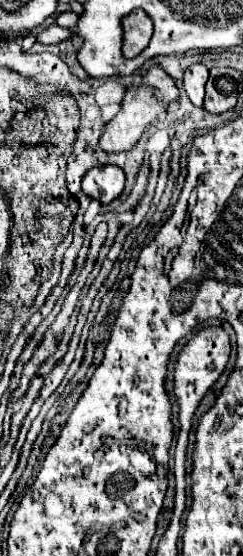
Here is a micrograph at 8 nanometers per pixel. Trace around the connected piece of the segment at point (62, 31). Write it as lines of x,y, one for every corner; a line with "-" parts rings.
54,24
54,28
46,28
44,32
40,32
40,34
36,36
36,40
38,40
40,44
60,44
62,40
72,38
72,36
74,36
74,34
72,34
68,28
62,28
62,26

